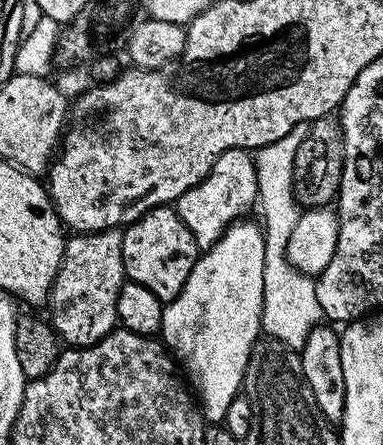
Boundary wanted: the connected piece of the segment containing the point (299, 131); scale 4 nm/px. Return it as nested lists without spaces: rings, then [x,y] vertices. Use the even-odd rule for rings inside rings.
[[[297,124],[286,129],[284,138],[276,138],[268,146],[257,149],[254,165],[258,168],[258,200],[262,204],[262,229],[265,240],[264,256],[266,260],[272,258],[285,259],[288,238],[292,234],[292,226],[296,226],[300,215],[300,205],[294,196],[292,185],[294,182],[294,159],[296,150],[300,150],[300,142],[308,134],[310,124]]]

